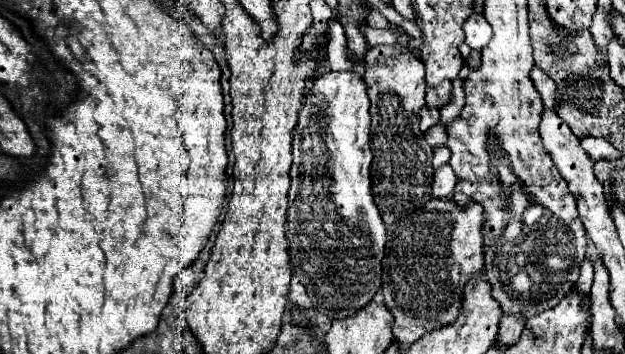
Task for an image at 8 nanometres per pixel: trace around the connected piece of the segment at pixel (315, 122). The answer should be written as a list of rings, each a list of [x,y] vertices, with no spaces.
[[[326,71],[312,81],[304,105],[298,115],[298,125],[292,137],[292,185],[288,191],[288,221],[286,239],[290,267],[306,287],[312,307],[332,319],[350,317],[364,307],[380,289],[382,257],[386,245],[386,227],[372,195],[372,151],[370,151],[370,99],[366,81],[354,71]]]

